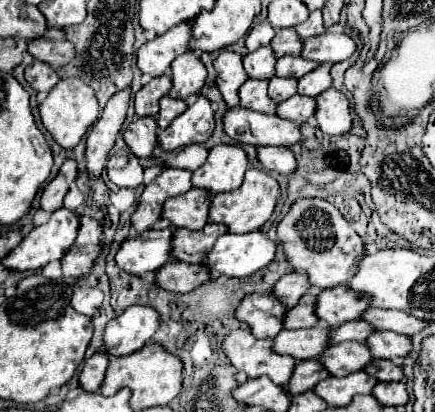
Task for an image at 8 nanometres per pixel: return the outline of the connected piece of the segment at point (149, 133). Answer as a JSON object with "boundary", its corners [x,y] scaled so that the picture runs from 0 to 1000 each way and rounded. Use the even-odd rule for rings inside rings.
{"boundary":[[[324,284],[283,318],[283,342],[315,381],[352,381],[361,367],[361,299],[352,284]]]}

